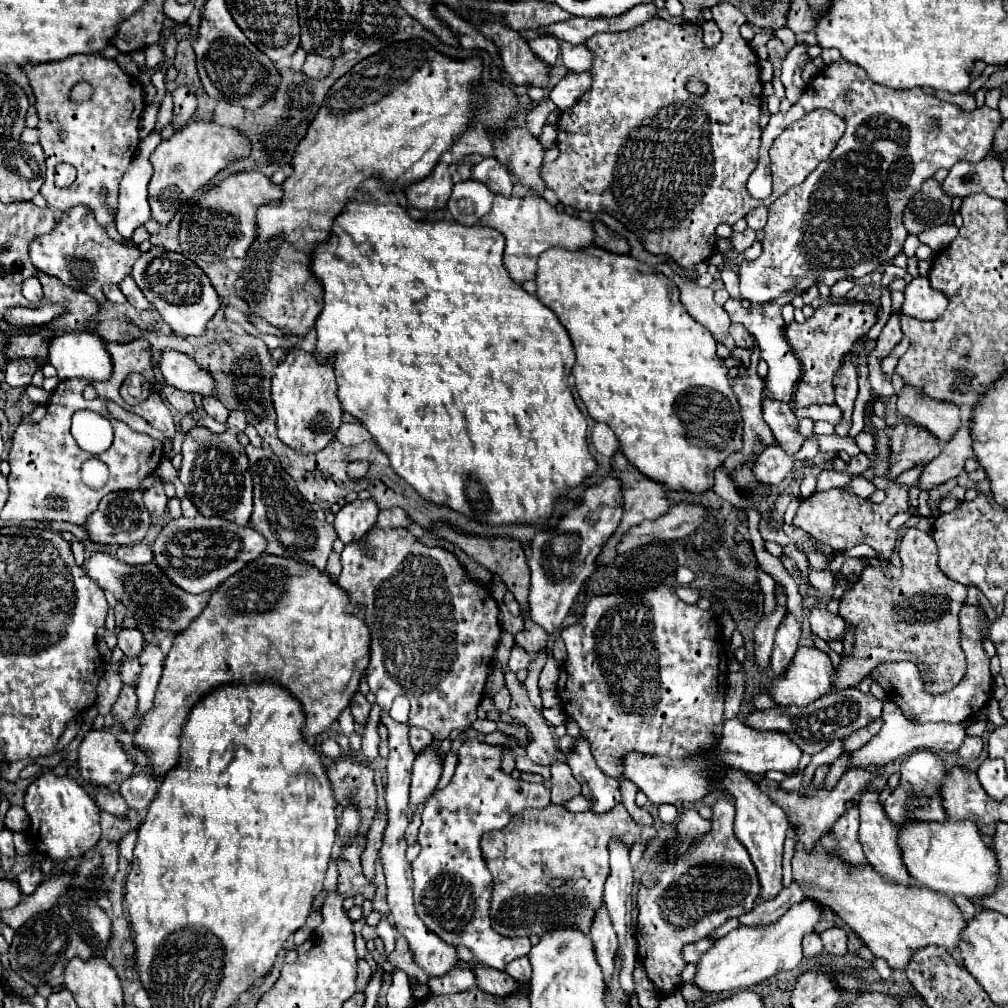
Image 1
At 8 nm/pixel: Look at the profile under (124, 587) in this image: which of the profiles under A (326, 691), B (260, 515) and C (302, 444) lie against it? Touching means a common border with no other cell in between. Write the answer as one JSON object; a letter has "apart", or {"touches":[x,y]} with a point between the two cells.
{"A":{"touches":[198,615]},"B":"apart","C":"apart"}

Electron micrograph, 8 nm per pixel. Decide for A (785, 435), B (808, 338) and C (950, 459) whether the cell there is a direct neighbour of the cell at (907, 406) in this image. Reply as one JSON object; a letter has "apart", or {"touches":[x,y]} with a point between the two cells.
{"A":"apart","B":"apart","C":{"touches":[953,434]}}

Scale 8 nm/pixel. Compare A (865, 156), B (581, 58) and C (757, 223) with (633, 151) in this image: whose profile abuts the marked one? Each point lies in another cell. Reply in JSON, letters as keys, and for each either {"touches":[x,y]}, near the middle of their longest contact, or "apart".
{"A":{"touches":[823,160]},"B":{"touches":[592,54]},"C":{"touches":[754,207]}}

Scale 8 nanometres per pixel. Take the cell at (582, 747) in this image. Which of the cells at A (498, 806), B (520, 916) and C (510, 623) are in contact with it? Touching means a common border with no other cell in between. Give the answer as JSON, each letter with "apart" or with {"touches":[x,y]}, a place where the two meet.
{"A":"apart","B":{"touches":[605,812]},"C":"apart"}

